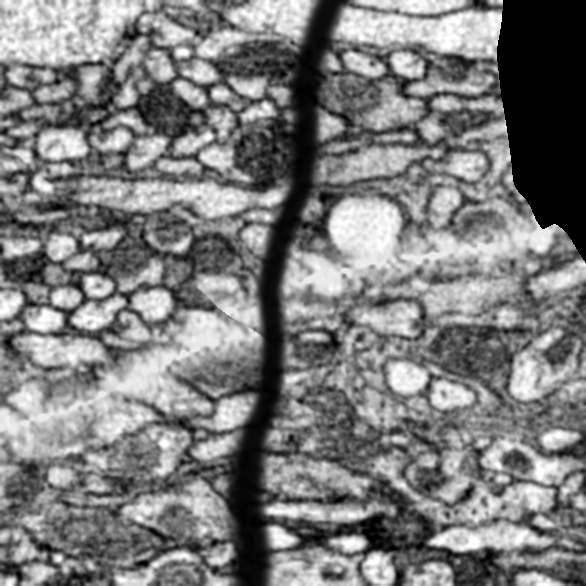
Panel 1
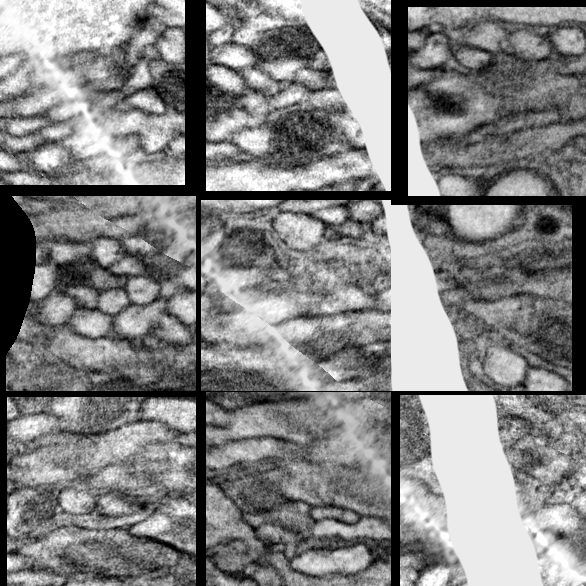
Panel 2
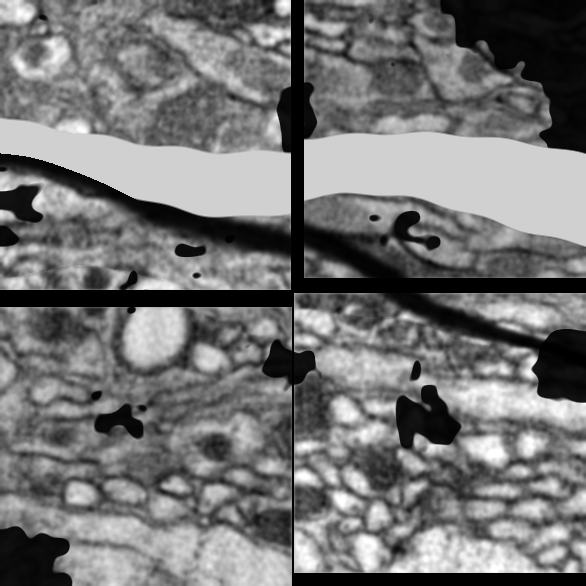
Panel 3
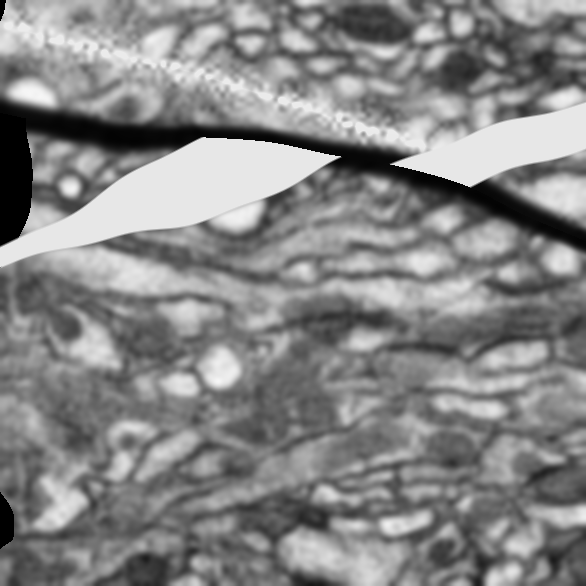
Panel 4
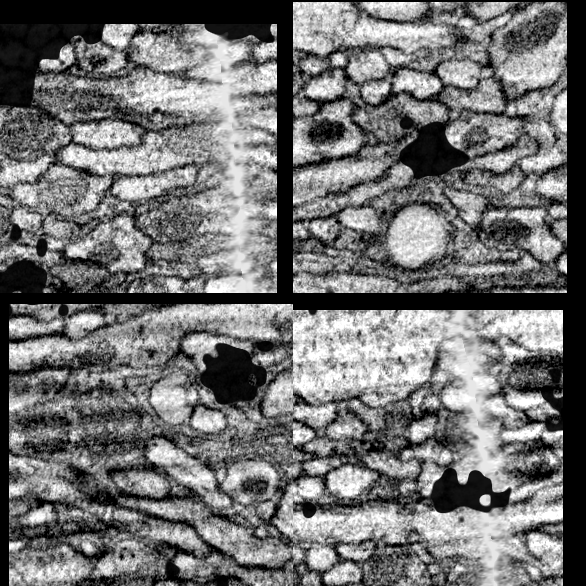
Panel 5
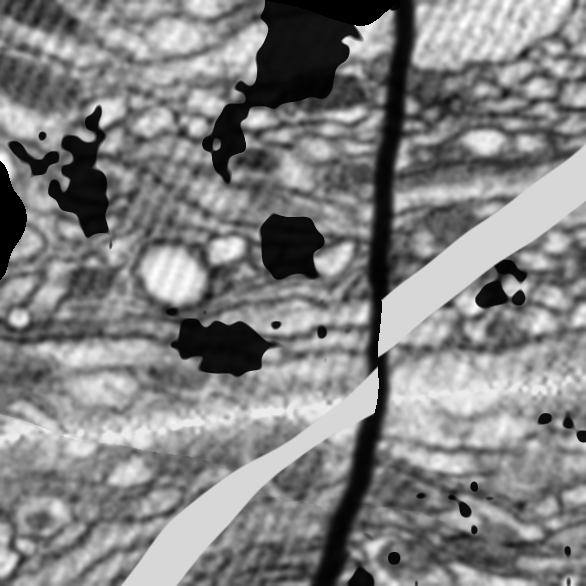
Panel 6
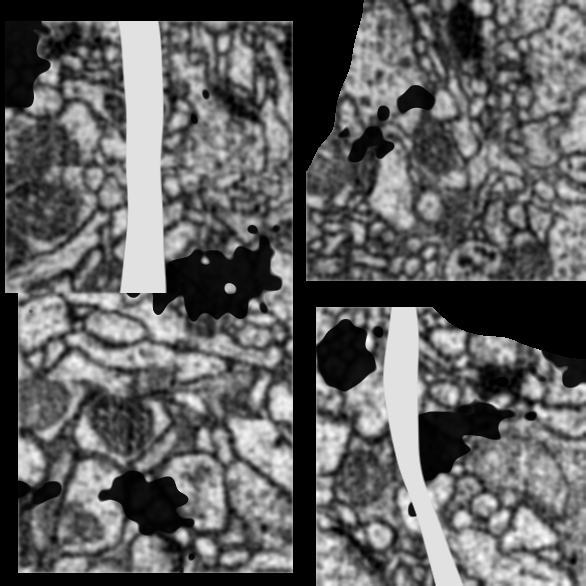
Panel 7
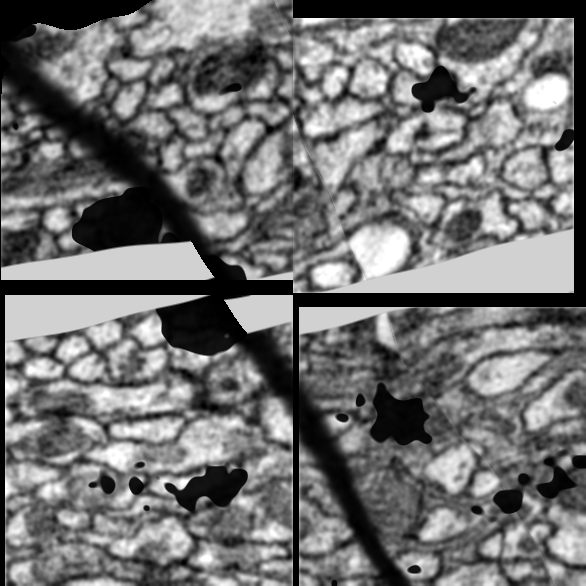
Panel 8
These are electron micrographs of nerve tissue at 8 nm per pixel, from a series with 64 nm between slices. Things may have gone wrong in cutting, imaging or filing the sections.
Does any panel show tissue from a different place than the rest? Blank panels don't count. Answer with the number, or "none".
7

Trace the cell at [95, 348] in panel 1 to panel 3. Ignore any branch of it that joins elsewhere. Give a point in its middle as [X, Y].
[534, 314]

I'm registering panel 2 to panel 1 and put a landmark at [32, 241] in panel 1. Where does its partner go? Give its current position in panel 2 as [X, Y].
[84, 246]

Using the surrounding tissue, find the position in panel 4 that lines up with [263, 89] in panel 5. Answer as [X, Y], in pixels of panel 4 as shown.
[394, 307]

